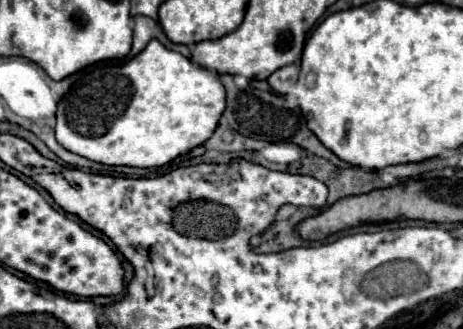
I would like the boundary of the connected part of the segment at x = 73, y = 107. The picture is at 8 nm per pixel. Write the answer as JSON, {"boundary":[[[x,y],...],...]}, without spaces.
{"boundary":[[[156,39],[128,61],[102,61],[82,69],[76,73],[68,93],[72,95],[64,95],[58,103],[56,139],[64,149],[104,165],[162,167],[206,143],[226,109],[226,91],[220,77],[188,61],[184,55],[166,49]]]}

